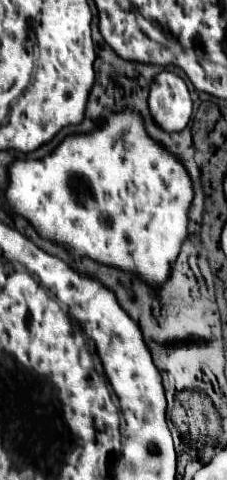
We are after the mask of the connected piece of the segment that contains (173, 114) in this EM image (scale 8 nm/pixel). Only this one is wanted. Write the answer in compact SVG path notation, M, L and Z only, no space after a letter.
M169 70L155 76L147 104L153 122L165 132L181 132L191 118L191 96L187 84Z

